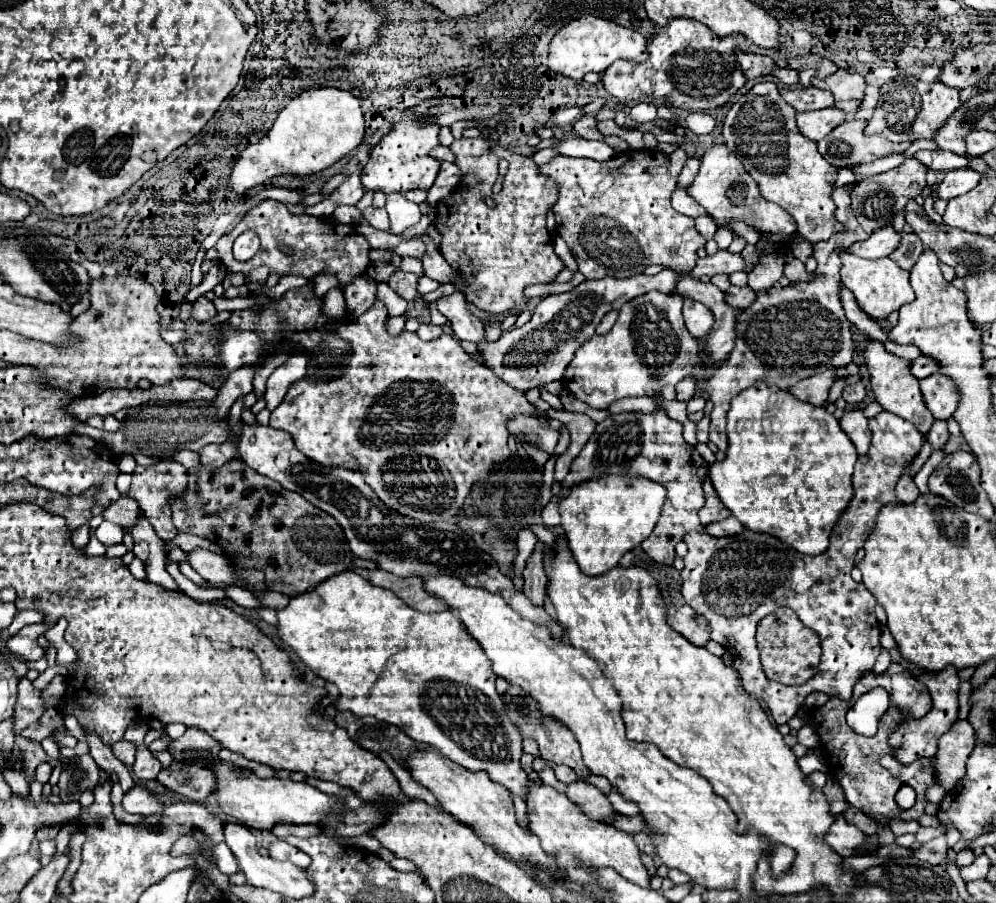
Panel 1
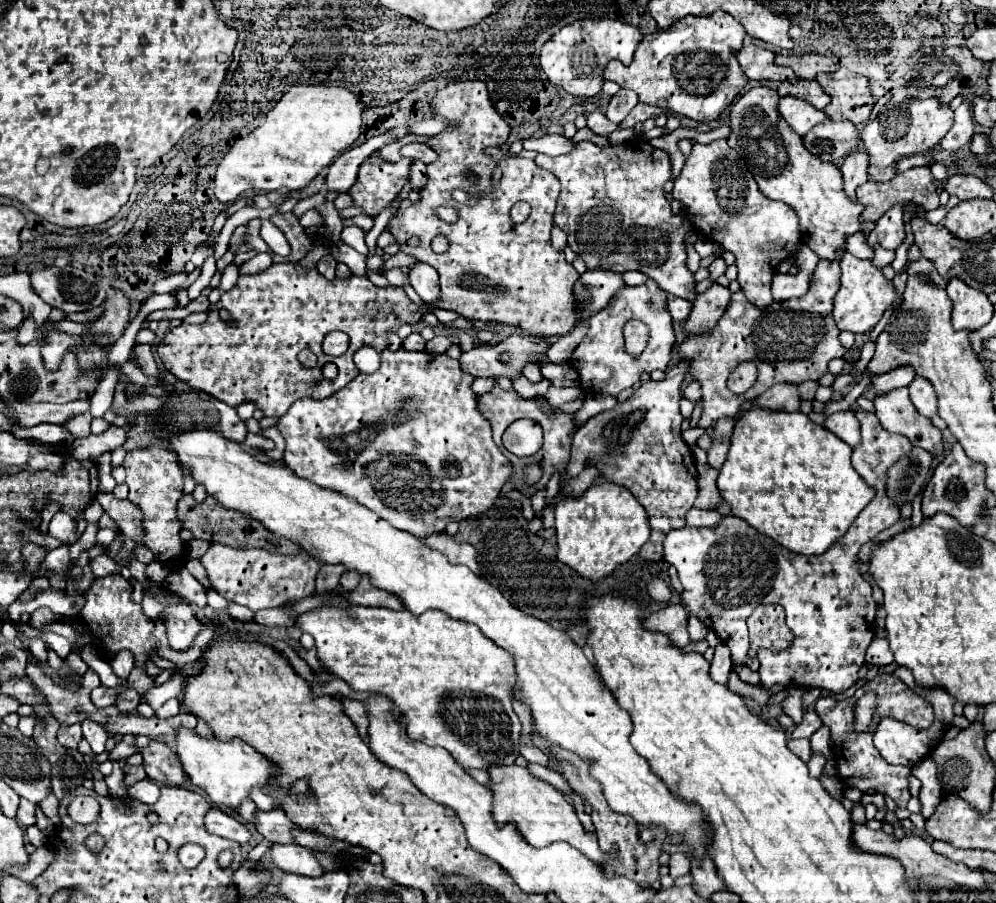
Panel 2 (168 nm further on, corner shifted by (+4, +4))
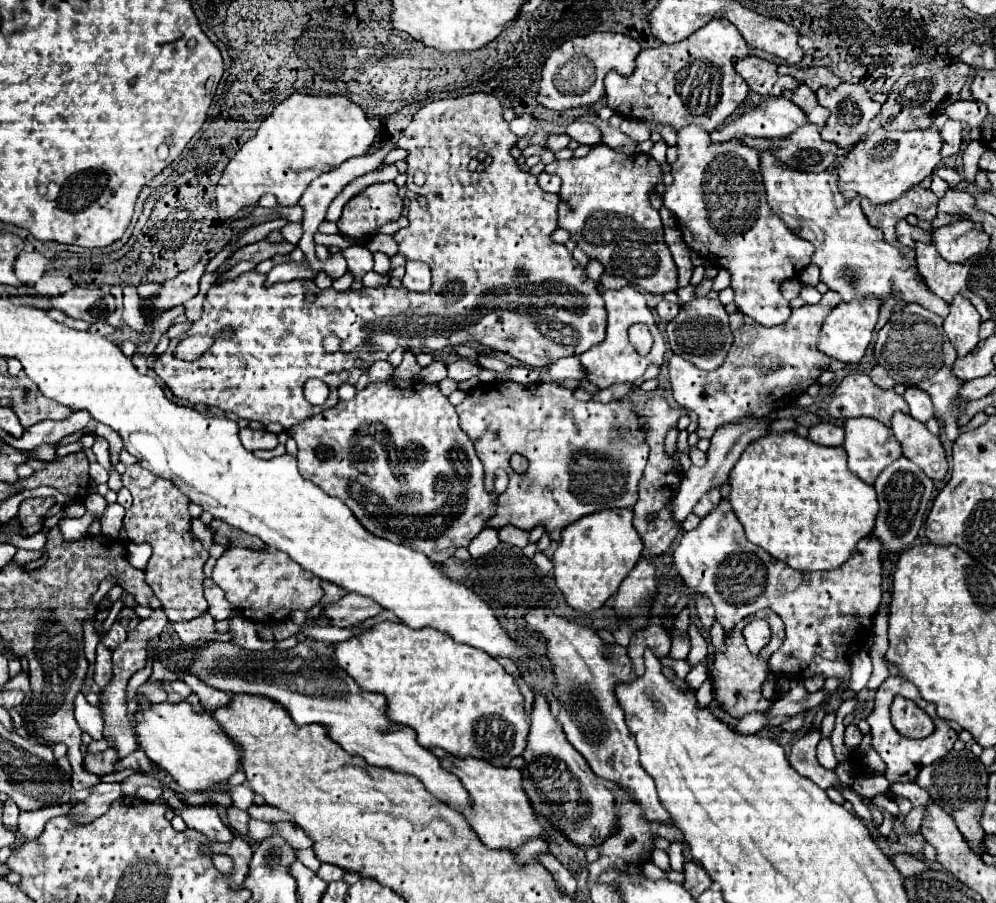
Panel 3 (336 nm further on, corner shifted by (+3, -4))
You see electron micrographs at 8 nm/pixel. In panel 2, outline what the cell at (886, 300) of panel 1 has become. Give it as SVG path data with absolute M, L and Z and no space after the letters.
M846 253L842 257L840 269L842 269L842 285L840 285L840 291L834 297L834 309L832 309L836 327L840 331L866 333L882 319L882 313L894 303L894 299L896 299L894 285L888 279L884 279L882 271L878 271L872 265L872 261L856 259L850 253Z

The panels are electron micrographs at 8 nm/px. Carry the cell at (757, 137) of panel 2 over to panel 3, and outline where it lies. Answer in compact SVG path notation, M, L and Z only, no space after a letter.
M759 151L759 161L767 203L791 231L813 243L813 263L821 269L821 281L829 289L837 291L843 301L869 293L881 297L883 301L889 295L895 295L897 299L905 299L909 303L915 301L941 317L949 315L949 303L929 293L917 281L915 263L905 259L899 249L883 239L879 229L869 225L859 207L861 197L853 197L853 201L845 201L845 197L841 197L837 175L829 171L799 173L797 169L785 169L785 165L777 165L777 153Z

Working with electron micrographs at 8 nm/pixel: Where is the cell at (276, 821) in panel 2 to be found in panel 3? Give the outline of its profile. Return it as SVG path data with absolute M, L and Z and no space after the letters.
M231 807L229 811L227 811L227 815L229 815L229 823L231 823L231 827L237 831L237 833L241 833L241 835L249 835L249 813L247 811L241 811L241 809L237 809L237 807Z

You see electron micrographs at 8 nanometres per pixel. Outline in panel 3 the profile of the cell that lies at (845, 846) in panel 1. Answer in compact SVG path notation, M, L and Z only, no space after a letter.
M897 853L897 855L891 857L891 861L901 871L903 877L911 877L911 875L917 875L917 873L923 873L923 871L931 869L923 859L915 857L915 855L909 855L909 853Z

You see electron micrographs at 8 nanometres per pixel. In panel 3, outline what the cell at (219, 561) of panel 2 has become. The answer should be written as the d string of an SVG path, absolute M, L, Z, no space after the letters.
M227 549L213 567L213 581L223 589L225 599L241 617L257 623L287 619L293 611L309 611L319 605L323 597L321 579L305 573L301 565L277 549Z

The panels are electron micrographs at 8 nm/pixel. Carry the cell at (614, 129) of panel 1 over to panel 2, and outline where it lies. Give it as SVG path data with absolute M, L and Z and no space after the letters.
M586 117L588 129L592 129L596 135L608 135L614 129L618 129L616 123L612 123L608 117Z

